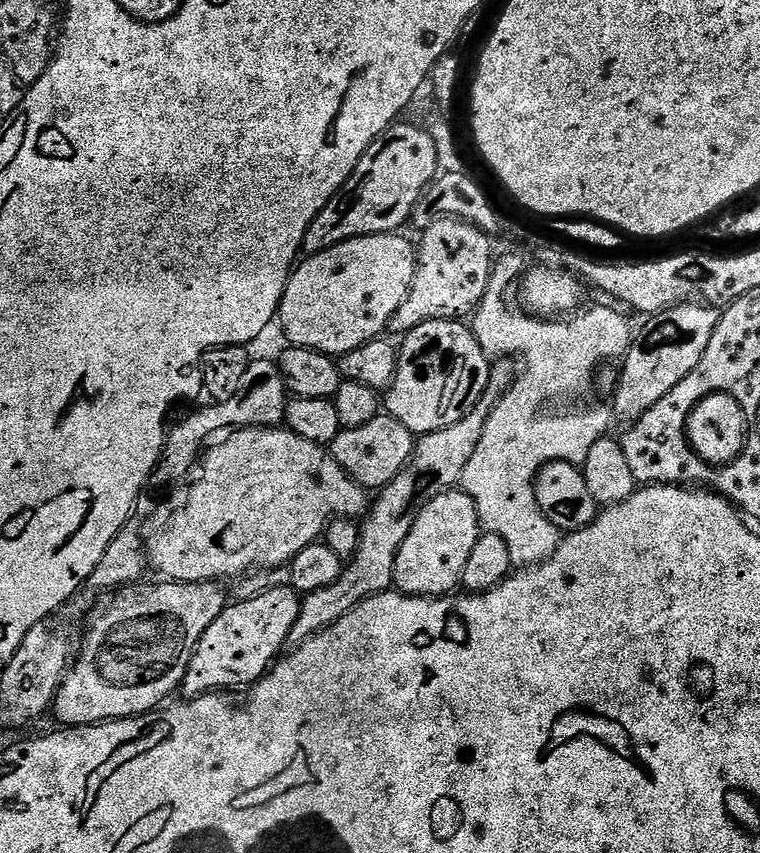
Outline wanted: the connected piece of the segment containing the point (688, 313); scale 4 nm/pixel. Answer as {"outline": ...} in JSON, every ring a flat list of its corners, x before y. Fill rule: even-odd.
{"outline":[[703,302,676,304,664,312,647,317,644,329,632,341,632,347,623,357,624,369,619,369,614,399,616,412,627,422,642,418,652,406,658,406,682,378,696,369,710,346,710,338,720,321,720,312]]}

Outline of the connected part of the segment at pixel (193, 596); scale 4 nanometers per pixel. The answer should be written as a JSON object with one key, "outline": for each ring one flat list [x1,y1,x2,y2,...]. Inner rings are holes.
{"outline":[[159,582,153,588,128,586,116,596,96,617,89,619,84,633,80,656,64,684,58,690,54,713,61,725,81,728,87,724,105,724,107,720,125,720,131,716,147,716,165,703,172,691,179,689,190,666,190,658,206,630,226,607,224,592,219,583,177,584]]}

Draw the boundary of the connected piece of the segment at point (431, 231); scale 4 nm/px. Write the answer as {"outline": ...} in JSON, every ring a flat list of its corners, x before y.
{"outline":[[447,216,423,229,421,236,424,237,418,240,412,289,388,323,388,332,392,334,406,334,431,320,463,321,475,312,488,289,494,263,494,240,482,229]]}

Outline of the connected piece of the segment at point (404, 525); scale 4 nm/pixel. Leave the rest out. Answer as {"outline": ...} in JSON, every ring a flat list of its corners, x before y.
{"outline":[[508,358,497,359,492,364,484,397,474,410,470,410,470,414,466,414,466,418,462,418,462,422,454,422,454,426,446,426,446,430,428,432,417,439,416,449,406,467,385,488,379,489,377,496,380,497,377,500,375,497,371,501,370,511,360,524,358,550,351,556,350,562,345,563,344,573,338,578,338,582,317,592,309,592,301,599,298,622,294,622,294,630,290,630,288,635,289,645,306,643,314,634,338,622,338,618,350,614,350,610,354,610,354,606,358,606,366,598,377,596,393,587,394,566,398,550,402,550,402,542,406,542,406,534,410,534,410,528,414,526,416,516,424,505,438,498,438,494,455,489,460,484,466,462,470,462,474,450,478,450,486,418,512,385,512,364,513,361]]}

